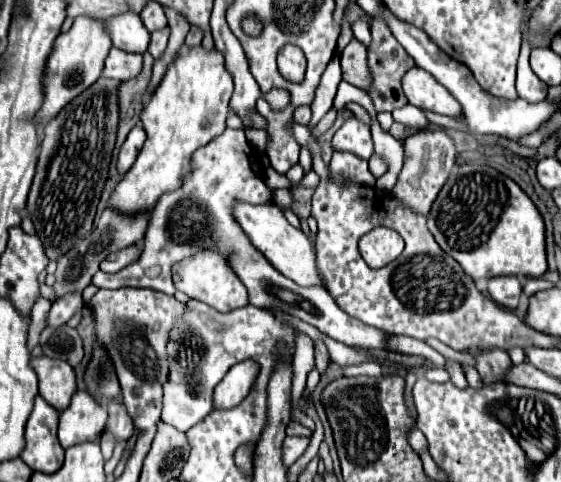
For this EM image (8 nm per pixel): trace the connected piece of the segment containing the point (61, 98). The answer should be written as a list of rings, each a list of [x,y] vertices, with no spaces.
[[[78,16],[68,32],[60,32],[54,44],[54,52],[48,58],[44,74],[44,104],[38,112],[38,122],[46,124],[50,116],[56,116],[72,98],[92,86],[104,68],[104,58],[112,48],[108,32],[104,32],[104,22],[88,20],[88,16]]]

